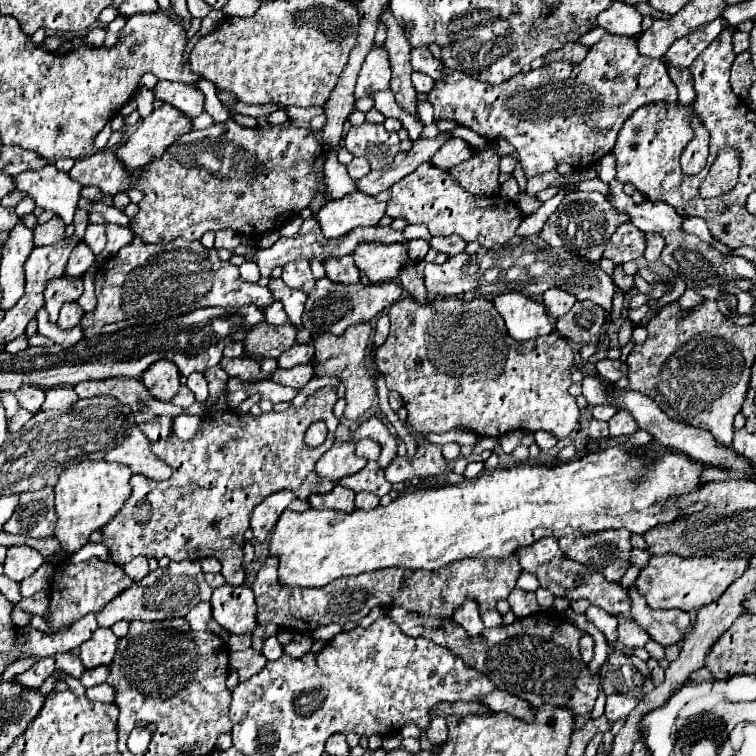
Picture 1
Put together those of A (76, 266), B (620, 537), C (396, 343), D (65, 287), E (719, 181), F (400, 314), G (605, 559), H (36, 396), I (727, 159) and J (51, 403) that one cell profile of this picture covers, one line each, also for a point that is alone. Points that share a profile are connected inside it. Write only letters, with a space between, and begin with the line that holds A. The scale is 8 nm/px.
A
B G
C F
D
E I
H
J

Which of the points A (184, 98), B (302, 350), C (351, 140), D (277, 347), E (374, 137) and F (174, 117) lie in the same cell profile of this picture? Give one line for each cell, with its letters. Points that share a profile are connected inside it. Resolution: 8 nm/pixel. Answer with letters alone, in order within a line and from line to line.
A
B
C E
D
F

